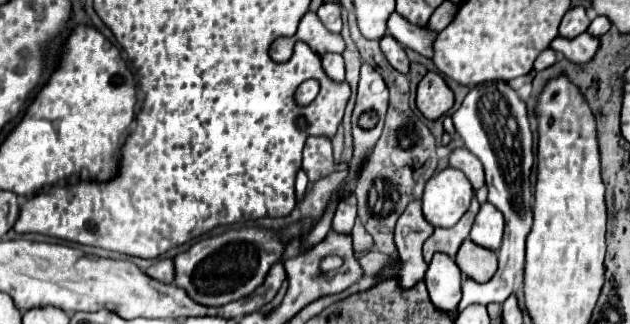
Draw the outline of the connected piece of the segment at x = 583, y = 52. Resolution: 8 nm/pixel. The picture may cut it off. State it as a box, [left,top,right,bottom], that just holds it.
[551,33,599,63]

